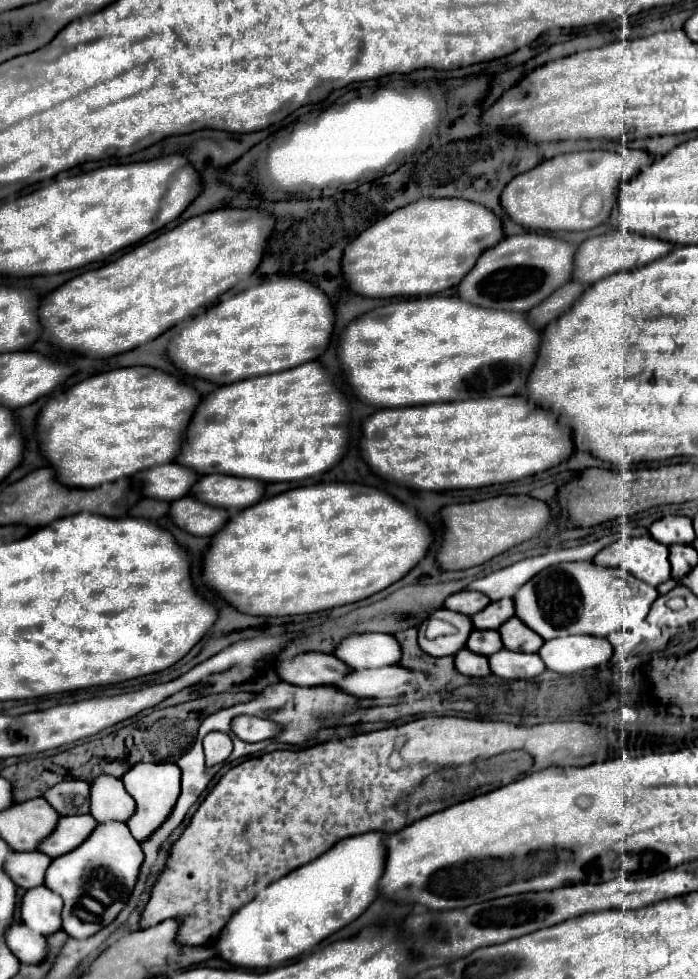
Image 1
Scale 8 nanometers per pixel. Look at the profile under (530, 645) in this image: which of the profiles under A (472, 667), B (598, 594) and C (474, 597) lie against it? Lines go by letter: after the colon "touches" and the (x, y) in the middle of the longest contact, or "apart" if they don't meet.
A: apart
B: touches (529, 628)
C: apart

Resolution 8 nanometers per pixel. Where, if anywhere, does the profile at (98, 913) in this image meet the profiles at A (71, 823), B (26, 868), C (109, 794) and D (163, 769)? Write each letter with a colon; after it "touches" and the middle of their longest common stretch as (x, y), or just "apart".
A: touches (78, 845)
B: touches (45, 872)
C: touches (112, 820)
D: touches (130, 832)

